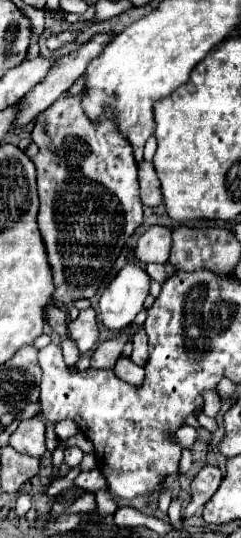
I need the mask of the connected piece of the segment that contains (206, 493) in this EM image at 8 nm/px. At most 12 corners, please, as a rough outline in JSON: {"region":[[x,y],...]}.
{"region":[[205,465],[191,483],[193,499],[185,509],[191,517],[219,489],[221,469]]}

